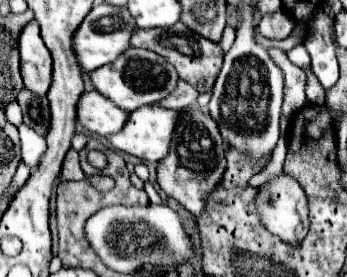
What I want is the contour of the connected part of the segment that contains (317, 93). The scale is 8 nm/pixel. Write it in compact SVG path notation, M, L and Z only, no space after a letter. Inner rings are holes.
M302 68L306 72L306 96L312 104L324 104L324 88L310 68Z

